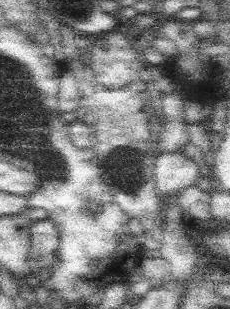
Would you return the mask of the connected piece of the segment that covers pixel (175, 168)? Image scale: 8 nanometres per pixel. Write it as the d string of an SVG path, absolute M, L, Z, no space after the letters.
M178 151L157 157L154 176L157 194L165 204L171 194L179 194L197 183L201 174L193 159Z

